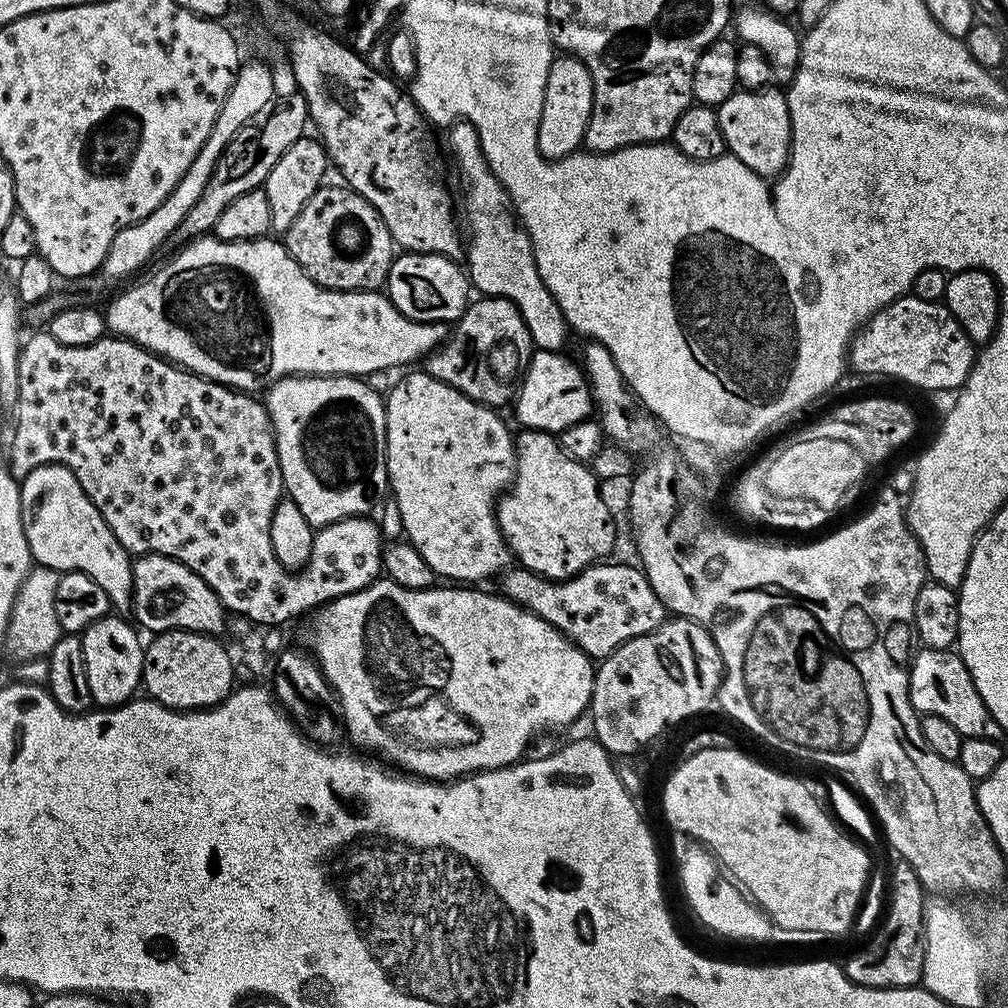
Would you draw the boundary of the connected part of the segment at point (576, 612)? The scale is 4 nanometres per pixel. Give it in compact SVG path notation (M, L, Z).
M597 562L568 580L547 580L528 568L512 566L503 573L502 592L507 599L550 622L589 658L603 658L627 640L650 634L666 619L663 602L639 567L608 563L612 562Z

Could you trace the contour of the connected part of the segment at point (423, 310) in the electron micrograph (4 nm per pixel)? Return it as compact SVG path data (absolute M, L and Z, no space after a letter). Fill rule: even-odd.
M404 252L392 261L386 281L386 295L393 306L406 318L423 324L455 322L468 309L470 276L463 267L456 265L451 256L439 256L429 252Z

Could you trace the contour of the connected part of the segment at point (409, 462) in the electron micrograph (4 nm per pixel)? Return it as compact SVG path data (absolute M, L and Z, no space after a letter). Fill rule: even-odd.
M417 370L417 372L410 373L409 376L402 377L401 380L393 386L392 393L387 393L386 407L384 413L386 414L386 438L388 439L388 486L390 489L390 496L393 496L393 498L396 499L396 508L398 511L400 511L400 524L402 527L404 527L405 534L403 535L406 537L408 543L412 544L413 547L416 548L418 554L420 554L422 558L425 559L425 562L427 562L429 566L431 566L437 577L442 578L442 576L445 576L445 578L448 579L445 581L448 582L476 582L472 580L480 580L483 578L483 576L492 576L495 574L495 572L497 572L497 574L503 573L505 569L509 567L510 564L510 549L508 547L507 542L504 541L503 534L501 534L500 532L500 525L496 522L496 510L494 507L494 503L497 501L498 491L496 492L495 486L492 485L491 466L488 464L475 464L475 460L476 456L505 456L505 458L508 459L508 462L515 461L516 445L514 443L513 433L508 433L507 426L504 425L498 417L496 417L499 415L497 415L497 413L493 411L493 409L489 408L488 405L480 404L477 400L471 400L469 396L467 396L466 394L462 394L460 391L458 391L453 384L447 384L446 382L442 382L438 378L434 378L433 376L428 375L428 373L423 370Z

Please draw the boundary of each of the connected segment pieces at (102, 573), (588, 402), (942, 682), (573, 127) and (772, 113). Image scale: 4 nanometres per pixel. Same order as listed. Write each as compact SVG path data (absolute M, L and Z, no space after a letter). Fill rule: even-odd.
M43 464L30 470L19 485L22 530L33 561L41 568L54 568L61 574L81 572L94 578L106 590L108 603L117 613L131 613L133 557L114 538L78 478L66 466Z
M536 350L514 397L516 416L525 429L559 434L589 419L594 412L594 395L586 372L579 363L567 360L560 350Z
M921 647L919 651L911 657L912 664L910 660L908 668L908 697L917 713L938 714L938 718L946 718L946 722L950 722L950 726L954 726L954 730L965 738L1003 741L1006 733L1002 726L998 726L990 710L986 710L966 670L964 659L955 651L942 648Z
M557 55L546 78L546 90L542 98L542 114L538 126L538 150L545 161L571 157L583 145L593 106L594 86L590 70L577 56Z
M769 86L763 90L737 90L731 96L725 96L719 101L720 108L715 109L716 120L724 135L727 151L740 160L754 174L765 178L779 177L788 167L788 157L792 150L792 112L788 108L788 97L783 91L775 92L775 87Z

